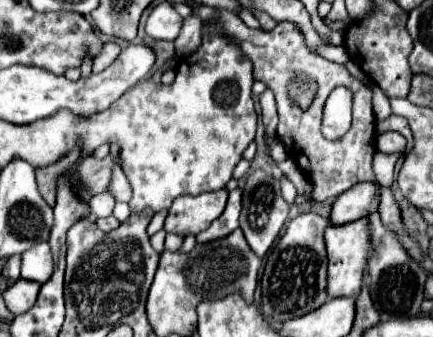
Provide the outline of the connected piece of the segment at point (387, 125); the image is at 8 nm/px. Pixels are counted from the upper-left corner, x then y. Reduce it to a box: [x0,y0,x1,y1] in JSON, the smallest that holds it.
[377,116,413,156]

